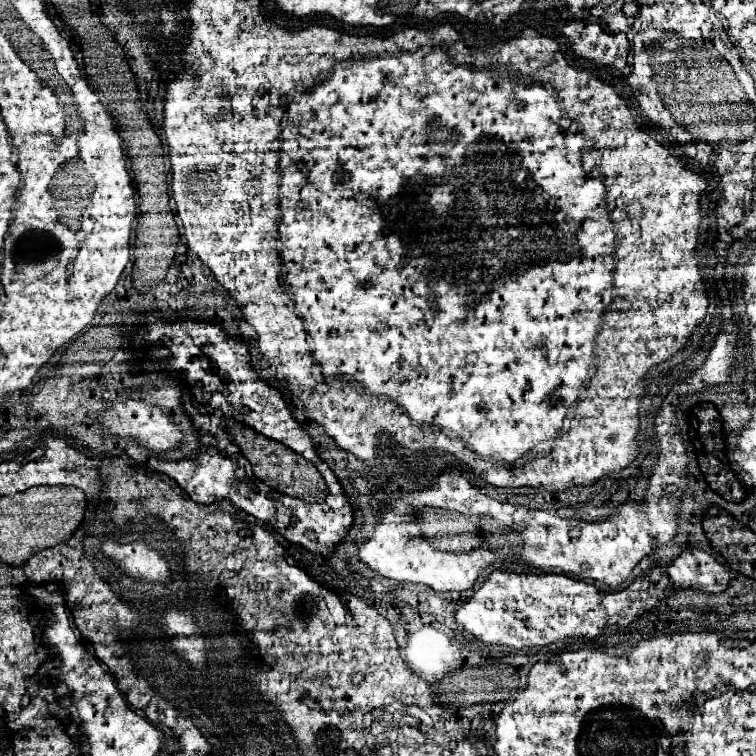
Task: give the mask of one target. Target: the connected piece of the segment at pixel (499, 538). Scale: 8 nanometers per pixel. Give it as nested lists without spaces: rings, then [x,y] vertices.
[[[720,332],[709,352],[709,360],[691,378],[697,380],[697,386],[687,386],[687,382],[675,385],[672,389],[674,396],[669,394],[657,412],[655,430],[661,452],[657,456],[657,466],[653,468],[645,502],[633,503],[628,499],[613,518],[581,524],[581,536],[571,538],[569,530],[573,526],[567,526],[567,520],[543,510],[497,502],[471,486],[467,478],[451,468],[427,488],[429,492],[417,492],[417,512],[409,506],[399,506],[381,516],[373,528],[371,540],[359,544],[359,558],[385,578],[425,584],[439,592],[463,592],[473,588],[483,568],[505,562],[509,556],[521,558],[521,564],[527,568],[561,568],[563,572],[591,578],[611,588],[621,586],[631,570],[655,548],[667,544],[679,528],[679,504],[687,488],[689,458],[685,456],[687,450],[679,436],[673,400],[706,387],[729,384],[737,360],[735,342],[735,334]]]

